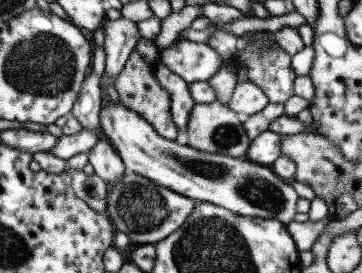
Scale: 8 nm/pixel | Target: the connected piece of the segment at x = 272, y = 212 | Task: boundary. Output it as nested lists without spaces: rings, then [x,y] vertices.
[[[103,98],[98,115],[100,133],[110,142],[128,172],[145,177],[197,203],[217,205],[239,216],[276,220],[284,226],[294,220],[299,198],[289,182],[277,177],[270,167],[243,158],[205,153],[187,145],[177,145],[174,140],[157,135],[151,124],[139,114],[108,98]]]

